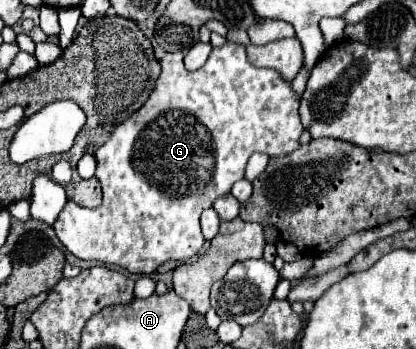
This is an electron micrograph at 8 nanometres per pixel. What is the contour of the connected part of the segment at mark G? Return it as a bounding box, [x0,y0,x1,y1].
[53,44,305,274]

